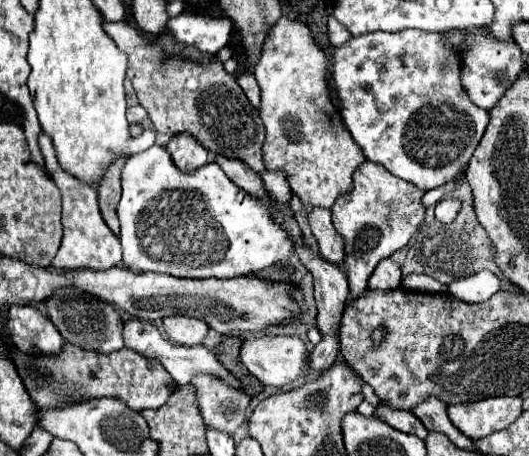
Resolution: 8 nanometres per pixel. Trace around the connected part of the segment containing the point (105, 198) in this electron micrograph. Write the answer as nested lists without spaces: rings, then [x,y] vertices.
[[[120,157],[114,165],[108,167],[98,191],[98,203],[100,203],[100,213],[106,221],[106,225],[118,235],[120,233],[120,225],[118,225],[118,217],[116,217],[116,205],[120,201],[120,171],[124,167],[126,157]]]

